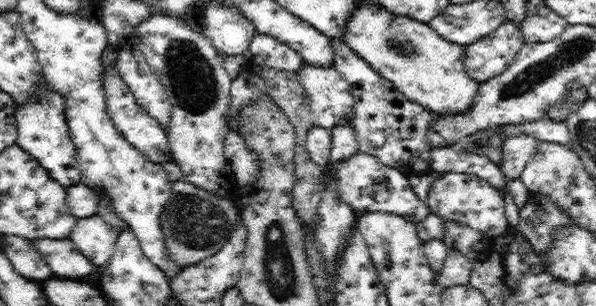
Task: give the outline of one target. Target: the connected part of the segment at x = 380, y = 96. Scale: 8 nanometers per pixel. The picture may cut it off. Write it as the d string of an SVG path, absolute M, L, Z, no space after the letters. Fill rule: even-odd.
M331 38L333 65L340 76L350 83L350 91L354 96L354 116L351 121L358 142L358 151L376 156L388 167L400 170L400 173L410 176L424 176L436 173L472 173L484 181L491 182L496 189L502 190L506 201L506 217L510 229L516 229L519 220L519 209L516 207L512 194L507 187L509 179L495 163L481 153L474 154L464 148L464 143L458 141L447 147L428 148L428 125L434 115L424 106L408 99L401 91L384 79L375 69L372 69L356 54L342 38Z

